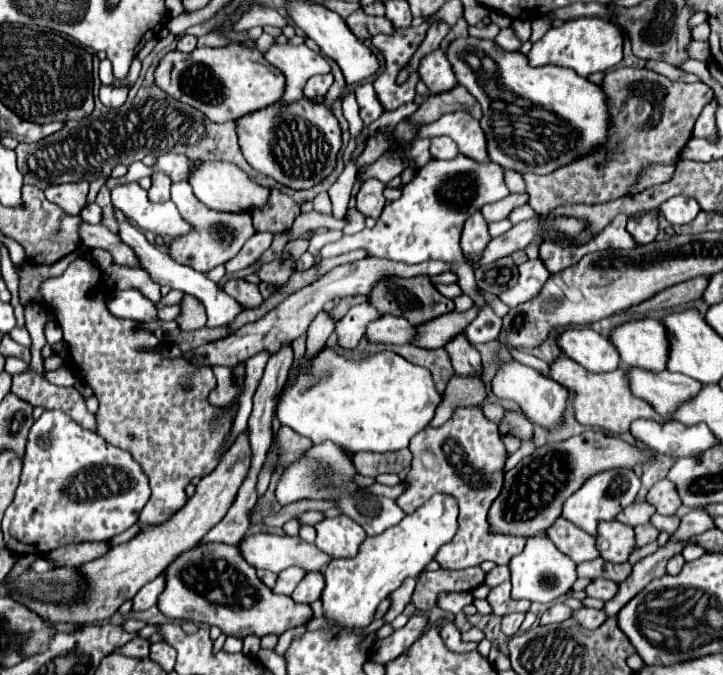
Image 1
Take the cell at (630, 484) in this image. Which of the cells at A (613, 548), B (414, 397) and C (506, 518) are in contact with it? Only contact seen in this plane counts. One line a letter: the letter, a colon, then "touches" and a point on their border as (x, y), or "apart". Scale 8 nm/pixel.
A: touches (597, 524)
B: apart
C: touches (587, 478)

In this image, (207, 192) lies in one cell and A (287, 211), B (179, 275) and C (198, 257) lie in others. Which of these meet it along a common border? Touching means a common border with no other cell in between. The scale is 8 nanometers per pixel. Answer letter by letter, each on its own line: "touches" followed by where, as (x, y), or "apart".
A: touches (264, 206)
B: apart
C: touches (212, 209)

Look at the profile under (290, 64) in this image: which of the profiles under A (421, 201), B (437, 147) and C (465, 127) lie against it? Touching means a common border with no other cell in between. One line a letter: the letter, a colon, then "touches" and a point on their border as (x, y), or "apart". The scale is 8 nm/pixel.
A: apart
B: apart
C: apart

